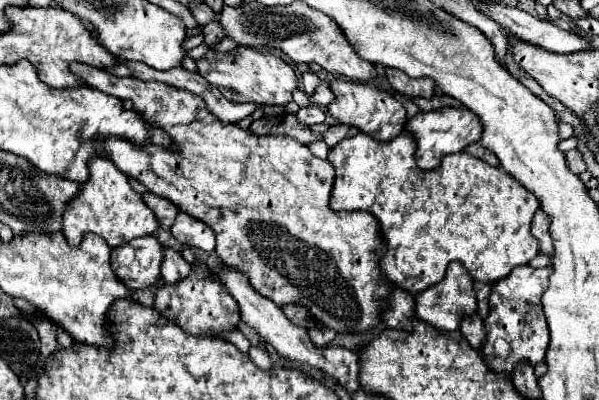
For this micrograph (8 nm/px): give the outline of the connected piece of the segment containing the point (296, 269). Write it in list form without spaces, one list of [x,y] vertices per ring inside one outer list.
[[[69,64],[69,70],[81,78],[85,82],[85,86],[91,86],[95,90],[101,90],[105,94],[113,94],[119,100],[131,100],[133,102],[133,110],[143,114],[145,120],[149,120],[149,124],[153,124],[153,128],[161,128],[171,140],[173,146],[177,148],[177,152],[169,152],[169,148],[157,148],[157,144],[145,144],[145,148],[133,148],[133,144],[129,144],[129,140],[117,140],[117,136],[113,136],[113,140],[105,140],[103,148],[109,154],[109,158],[113,160],[113,164],[127,176],[139,180],[149,192],[171,200],[181,212],[187,212],[189,216],[195,216],[197,220],[203,220],[205,224],[209,224],[209,228],[213,228],[215,236],[217,236],[217,246],[215,246],[215,254],[221,258],[221,262],[227,268],[237,268],[241,274],[249,276],[249,284],[263,294],[265,298],[273,300],[279,306],[285,304],[301,304],[307,306],[311,316],[315,316],[321,324],[333,328],[335,332],[365,332],[369,328],[373,328],[375,324],[379,324],[379,312],[381,312],[381,300],[387,298],[387,292],[391,288],[391,284],[387,284],[381,278],[379,272],[379,258],[385,252],[385,246],[381,242],[381,234],[379,234],[379,226],[377,220],[373,220],[373,216],[369,212],[335,212],[329,208],[329,194],[331,194],[331,186],[333,186],[333,166],[327,160],[321,160],[317,156],[313,156],[309,152],[309,148],[289,136],[257,136],[251,130],[243,130],[237,124],[221,124],[207,108],[205,102],[197,96],[193,96],[191,92],[185,92],[181,88],[173,88],[169,84],[161,84],[161,82],[141,82],[135,78],[117,78],[113,74],[109,74],[107,70],[101,68],[93,68],[89,64]]]

